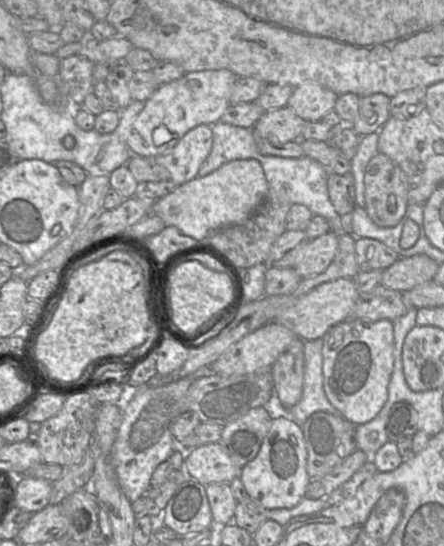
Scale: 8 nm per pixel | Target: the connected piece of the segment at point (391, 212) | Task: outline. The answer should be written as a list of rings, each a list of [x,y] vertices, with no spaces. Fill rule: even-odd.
[[[377,153],[366,167],[364,185],[369,218],[380,227],[396,226],[408,206],[406,181],[400,167]]]

